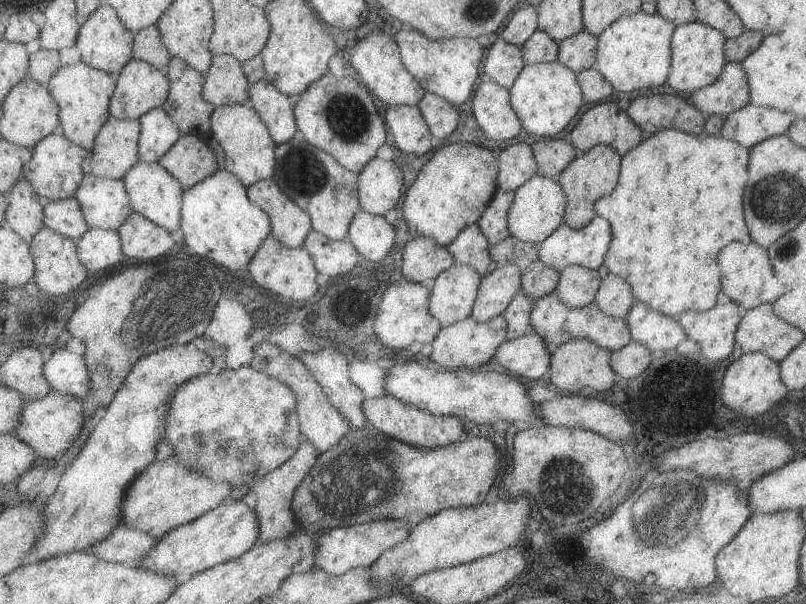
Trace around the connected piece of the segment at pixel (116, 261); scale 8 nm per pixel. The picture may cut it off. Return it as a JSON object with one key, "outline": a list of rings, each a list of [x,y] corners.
{"outline":[[[93,227],[76,241],[79,258],[91,274],[105,272],[107,268],[119,266],[128,259],[123,252],[122,235],[117,230]]]}

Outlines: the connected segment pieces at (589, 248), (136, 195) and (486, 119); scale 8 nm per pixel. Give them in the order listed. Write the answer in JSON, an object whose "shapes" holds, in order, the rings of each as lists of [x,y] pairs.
{"shapes":[[[[595,215],[589,225],[580,229],[571,228],[565,222],[546,241],[540,243],[539,256],[543,262],[555,267],[560,272],[568,266],[575,265],[586,266],[587,270],[595,270],[603,264],[612,237],[613,231],[610,222],[601,216]]],[[[139,161],[124,178],[130,198],[134,204],[134,210],[153,220],[170,232],[182,230],[182,208],[184,204],[184,192],[182,182],[171,174],[161,162],[150,163]]],[[[488,78],[479,82],[472,100],[472,112],[483,136],[507,142],[523,132],[523,121],[511,100],[508,88]]]]}

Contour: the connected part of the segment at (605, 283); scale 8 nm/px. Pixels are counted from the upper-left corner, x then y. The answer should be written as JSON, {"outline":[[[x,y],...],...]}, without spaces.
{"outline":[[[608,274],[603,278],[599,292],[595,294],[594,303],[603,314],[625,319],[635,302],[630,283],[619,276]]]}

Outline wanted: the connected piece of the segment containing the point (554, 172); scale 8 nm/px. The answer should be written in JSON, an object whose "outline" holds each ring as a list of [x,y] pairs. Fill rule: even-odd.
{"outline":[[[562,139],[543,140],[532,145],[538,159],[538,175],[557,179],[581,152]]]}

